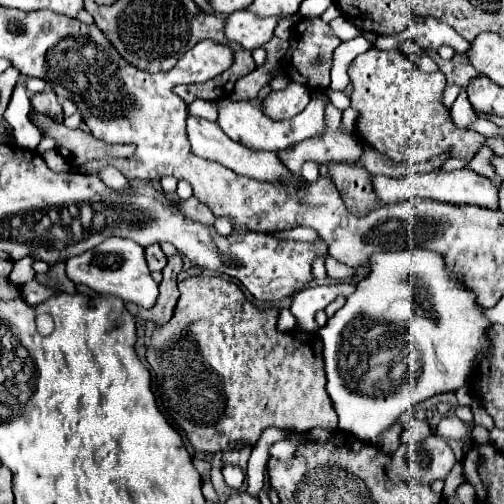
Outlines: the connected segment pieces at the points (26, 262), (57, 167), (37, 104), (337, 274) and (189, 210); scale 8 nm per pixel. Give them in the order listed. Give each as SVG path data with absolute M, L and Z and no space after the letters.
M20 259L20 261L16 261L14 263L14 269L12 269L12 273L10 273L10 279L14 281L14 283L20 283L20 285L24 285L24 283L28 283L28 281L32 281L34 277L36 277L36 273L34 273L34 269L32 269L32 263L34 263L34 259Z
M50 151L50 153L44 153L42 155L44 157L44 161L46 161L46 165L52 169L52 171L58 171L58 173L62 173L62 171L68 171L70 169L70 165L56 153L56 151Z
M42 91L32 97L32 111L48 113L56 121L64 121L62 105L58 103L58 95L54 91Z
M326 255L326 269L328 269L328 277L334 277L334 279L352 279L354 277L354 269L336 261L332 255Z
M190 197L186 201L174 201L174 203L180 207L180 211L186 219L192 219L192 221L198 221L204 225L214 225L214 221L216 221L212 211L204 203L196 201L196 197Z

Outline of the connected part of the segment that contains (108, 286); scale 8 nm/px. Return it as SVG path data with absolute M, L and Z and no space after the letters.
M108 237L98 247L82 255L70 257L66 261L66 277L76 285L86 285L98 293L116 295L122 301L132 301L140 307L152 307L158 297L158 285L150 277L150 271L144 259L144 247L124 237Z

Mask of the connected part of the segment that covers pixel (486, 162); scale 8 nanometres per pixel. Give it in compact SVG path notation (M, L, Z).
M482 147L478 153L476 153L476 157L470 161L470 169L472 171L476 171L476 173L480 173L480 175L484 175L484 177L488 177L488 179L496 179L498 175L496 175L496 169L492 167L492 159L496 157L496 153L490 149L490 147Z

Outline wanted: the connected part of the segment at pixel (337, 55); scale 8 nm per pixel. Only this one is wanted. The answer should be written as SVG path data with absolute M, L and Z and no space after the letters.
M354 37L350 41L342 41L336 51L334 51L334 57L332 57L332 83L330 83L330 89L338 89L342 91L348 83L350 83L350 77L348 77L348 67L352 63L352 59L364 51L368 51L372 45L362 37Z

